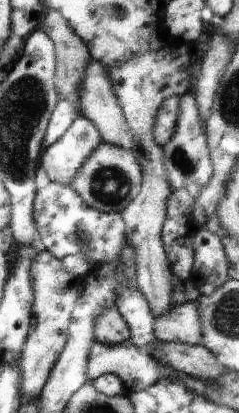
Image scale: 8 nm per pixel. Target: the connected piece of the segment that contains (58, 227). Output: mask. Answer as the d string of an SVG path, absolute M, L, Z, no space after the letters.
M45 181L38 190L38 196L34 200L34 214L36 225L40 232L38 248L49 251L55 258L61 258L65 254L75 254L79 250L90 250L90 262L95 266L118 261L122 257L122 250L127 245L127 230L125 219L120 212L104 213L95 210L95 207L87 204L73 187L62 185L53 181Z

